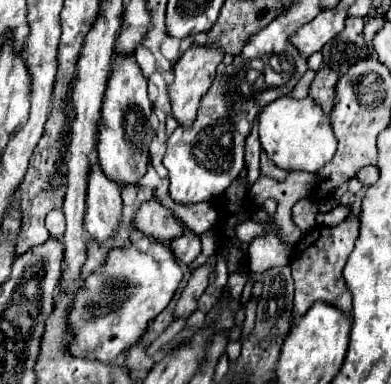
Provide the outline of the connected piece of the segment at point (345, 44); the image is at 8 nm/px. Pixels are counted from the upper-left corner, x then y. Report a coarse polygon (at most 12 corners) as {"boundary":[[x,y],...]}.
{"boundary":[[364,18],[322,48],[324,64],[344,74],[366,58]]}

